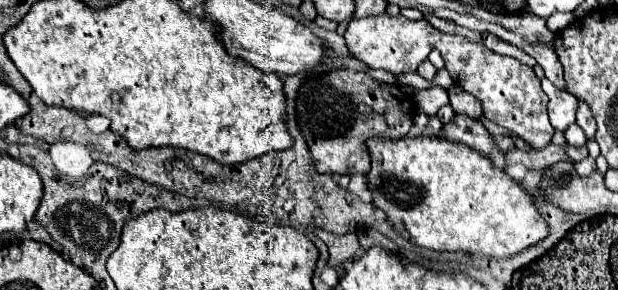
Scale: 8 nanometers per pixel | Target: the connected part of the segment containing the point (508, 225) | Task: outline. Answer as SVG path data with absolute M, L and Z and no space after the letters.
M376 137L368 143L372 169L366 175L368 187L374 195L374 205L386 211L388 221L408 241L434 251L466 251L488 257L512 257L530 245L548 237L548 225L536 207L536 199L524 191L504 169L496 167L488 157L470 149L464 143L454 143L442 137L404 137L386 139Z

